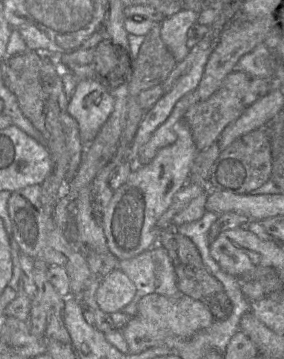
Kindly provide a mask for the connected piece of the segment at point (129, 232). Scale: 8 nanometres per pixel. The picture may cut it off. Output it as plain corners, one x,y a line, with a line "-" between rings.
185,120
176,124
176,133
177,140
160,149
150,163
134,167
127,181
114,191
102,214
108,249
118,260
134,258
158,243
157,221
174,195
189,181
199,150

